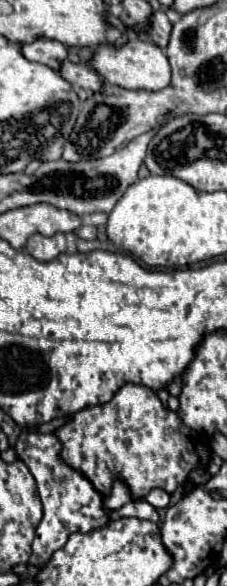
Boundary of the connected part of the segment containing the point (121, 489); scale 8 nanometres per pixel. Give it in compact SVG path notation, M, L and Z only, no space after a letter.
M118 478L118 480L112 484L112 496L106 500L106 506L118 510L120 506L128 504L130 500L132 500L132 498L130 498L130 488Z

